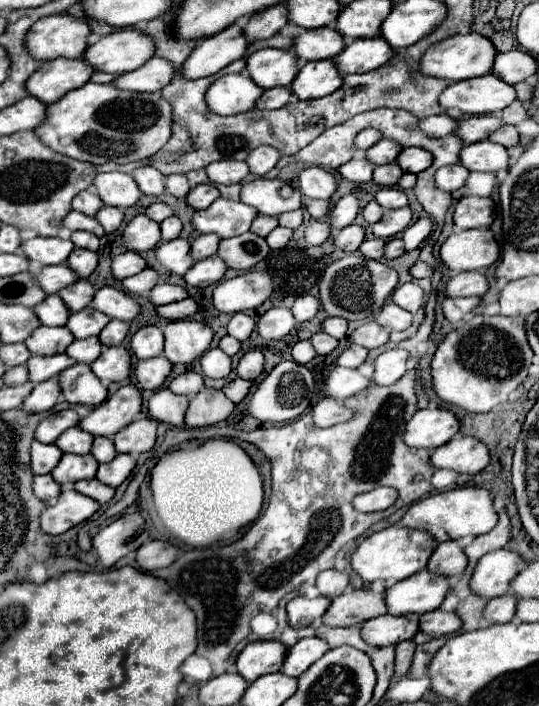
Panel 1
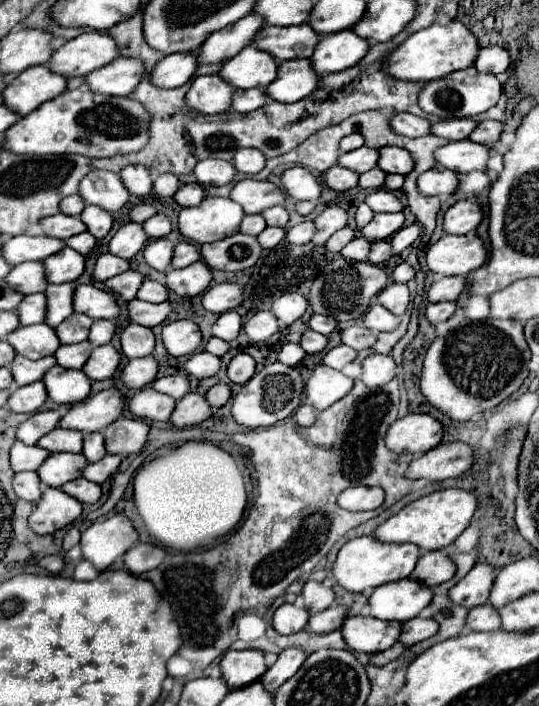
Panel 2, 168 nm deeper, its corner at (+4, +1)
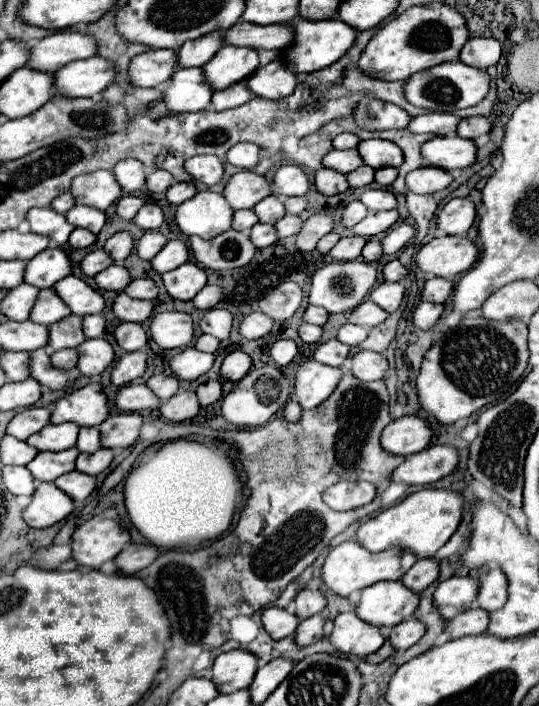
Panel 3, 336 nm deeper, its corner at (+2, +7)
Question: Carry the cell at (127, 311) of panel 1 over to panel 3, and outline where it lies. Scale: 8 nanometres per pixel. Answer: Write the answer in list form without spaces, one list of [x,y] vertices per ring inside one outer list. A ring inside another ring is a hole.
[[[66,276],[54,284],[54,290],[60,298],[70,306],[70,310],[78,316],[100,314],[106,308],[106,300],[102,298],[100,290],[92,288],[88,282],[76,276]]]

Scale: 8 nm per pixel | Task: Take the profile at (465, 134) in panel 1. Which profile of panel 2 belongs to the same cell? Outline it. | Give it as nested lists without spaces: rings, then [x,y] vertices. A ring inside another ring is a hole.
[[[448,118],[432,124],[430,132],[434,136],[440,136],[444,140],[464,140],[470,136],[470,132],[476,128],[478,122],[470,118]]]

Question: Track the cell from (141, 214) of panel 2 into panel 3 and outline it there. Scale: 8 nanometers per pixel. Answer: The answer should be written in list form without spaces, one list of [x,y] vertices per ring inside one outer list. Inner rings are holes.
[[[124,196],[124,198],[120,198],[118,204],[116,204],[116,212],[118,212],[118,216],[122,216],[124,220],[132,220],[144,204],[146,204],[144,198],[138,198],[138,196]]]

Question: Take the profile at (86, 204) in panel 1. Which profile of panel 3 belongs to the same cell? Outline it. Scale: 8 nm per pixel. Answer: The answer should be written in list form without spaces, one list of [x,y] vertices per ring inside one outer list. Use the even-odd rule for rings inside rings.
[[[64,192],[64,194],[60,194],[50,206],[56,210],[56,212],[60,212],[60,214],[66,214],[72,206],[74,206],[76,202],[74,202],[74,198],[72,198],[72,194],[70,192]]]

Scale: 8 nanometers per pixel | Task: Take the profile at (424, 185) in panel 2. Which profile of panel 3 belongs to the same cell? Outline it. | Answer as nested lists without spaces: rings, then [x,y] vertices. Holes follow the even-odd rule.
[[[428,166],[428,168],[412,170],[406,176],[406,186],[414,194],[434,194],[434,192],[440,192],[440,190],[448,188],[452,180],[454,178],[452,178],[452,174],[448,170]]]

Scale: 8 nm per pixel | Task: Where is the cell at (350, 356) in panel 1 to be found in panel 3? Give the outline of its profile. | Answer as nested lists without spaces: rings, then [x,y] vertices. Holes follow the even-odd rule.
[[[328,340],[320,344],[314,352],[314,360],[328,366],[340,366],[348,356],[350,356],[350,346],[342,344],[340,340]]]

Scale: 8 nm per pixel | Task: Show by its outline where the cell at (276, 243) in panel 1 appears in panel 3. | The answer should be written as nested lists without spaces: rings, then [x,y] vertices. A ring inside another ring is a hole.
[[[258,222],[250,230],[250,240],[252,240],[252,244],[256,244],[256,248],[266,248],[266,246],[270,246],[270,244],[274,244],[278,240],[276,228],[272,224]]]

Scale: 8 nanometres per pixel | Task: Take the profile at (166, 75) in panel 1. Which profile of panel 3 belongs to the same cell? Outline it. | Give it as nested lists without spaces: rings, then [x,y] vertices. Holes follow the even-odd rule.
[[[100,56],[76,60],[60,68],[56,74],[56,88],[70,98],[92,98],[104,92],[116,78],[116,64]]]

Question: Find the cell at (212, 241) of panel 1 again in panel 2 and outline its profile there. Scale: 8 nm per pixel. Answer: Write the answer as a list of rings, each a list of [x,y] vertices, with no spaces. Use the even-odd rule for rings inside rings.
[[[178,242],[174,248],[174,256],[172,256],[172,268],[186,268],[192,262],[200,260],[200,250],[190,244],[190,242]]]

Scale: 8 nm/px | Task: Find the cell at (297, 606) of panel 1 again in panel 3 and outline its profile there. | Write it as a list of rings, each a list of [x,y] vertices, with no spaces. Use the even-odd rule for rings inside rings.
[[[272,606],[272,608],[266,608],[266,610],[262,612],[262,624],[264,624],[266,632],[268,632],[272,638],[280,640],[280,638],[292,636],[292,634],[296,632],[300,620],[298,620],[296,614],[288,612],[288,610],[284,610],[284,608],[274,608],[274,606]]]

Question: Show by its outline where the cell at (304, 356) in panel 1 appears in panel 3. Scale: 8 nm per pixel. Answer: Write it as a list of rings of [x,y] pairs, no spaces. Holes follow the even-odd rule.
[[[278,340],[278,342],[274,342],[274,346],[270,350],[270,356],[274,358],[274,362],[278,366],[288,366],[296,354],[298,354],[298,348],[296,348],[294,340]]]

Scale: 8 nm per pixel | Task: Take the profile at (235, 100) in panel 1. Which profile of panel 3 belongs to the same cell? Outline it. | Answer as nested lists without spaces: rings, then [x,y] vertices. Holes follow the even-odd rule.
[[[178,68],[164,90],[164,102],[172,112],[196,112],[208,108],[214,88],[210,88],[202,68]]]

